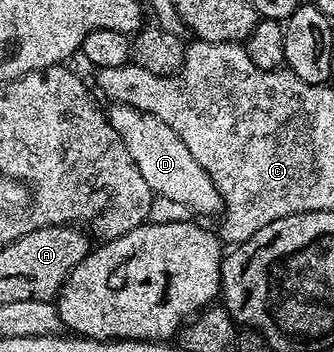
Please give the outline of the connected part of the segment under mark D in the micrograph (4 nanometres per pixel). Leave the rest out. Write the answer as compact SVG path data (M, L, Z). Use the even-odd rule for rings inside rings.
M115 104L112 109L109 112L111 124L125 142L127 152L141 170L145 182L149 182L155 196L173 198L173 202L181 202L198 215L200 212L203 216L218 217L224 211L223 193L219 191L210 174L203 169L201 162L197 162L197 158L189 154L189 146L181 142L173 126L165 126L161 118L133 106Z

